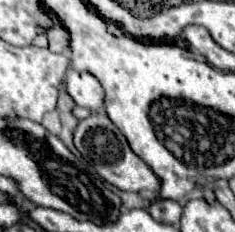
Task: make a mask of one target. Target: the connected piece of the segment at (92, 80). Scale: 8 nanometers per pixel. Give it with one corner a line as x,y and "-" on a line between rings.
68,69
64,81
68,95
78,107
86,107
90,111
104,107
104,89
94,75

